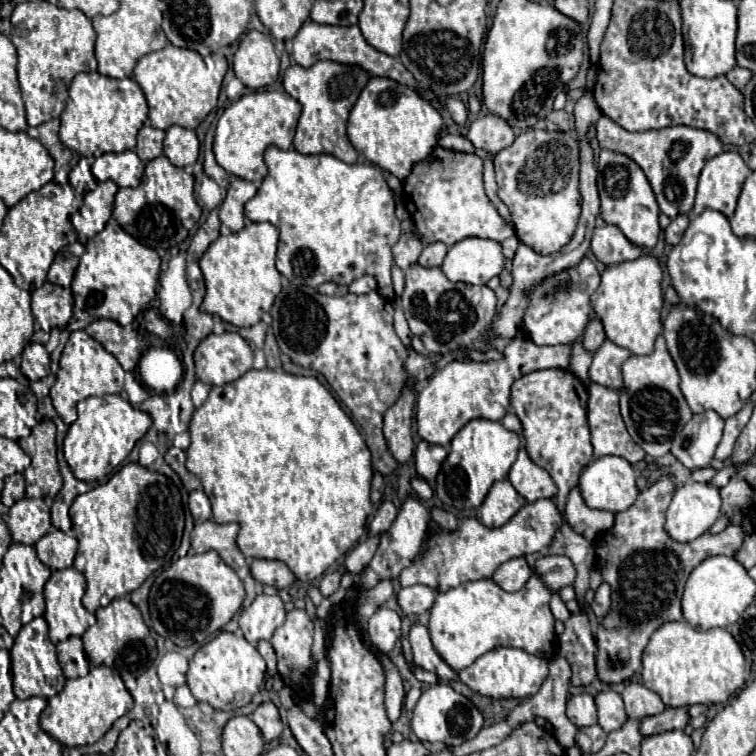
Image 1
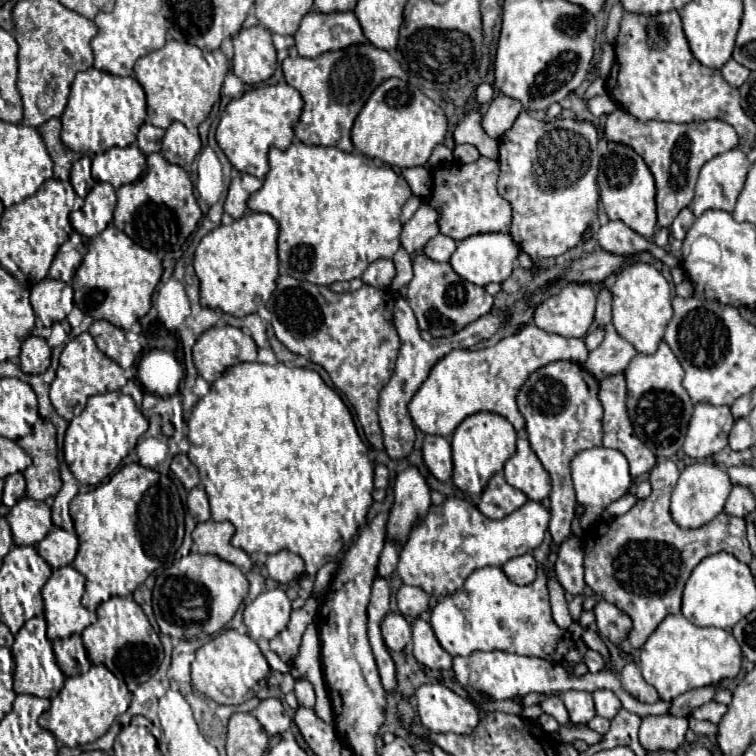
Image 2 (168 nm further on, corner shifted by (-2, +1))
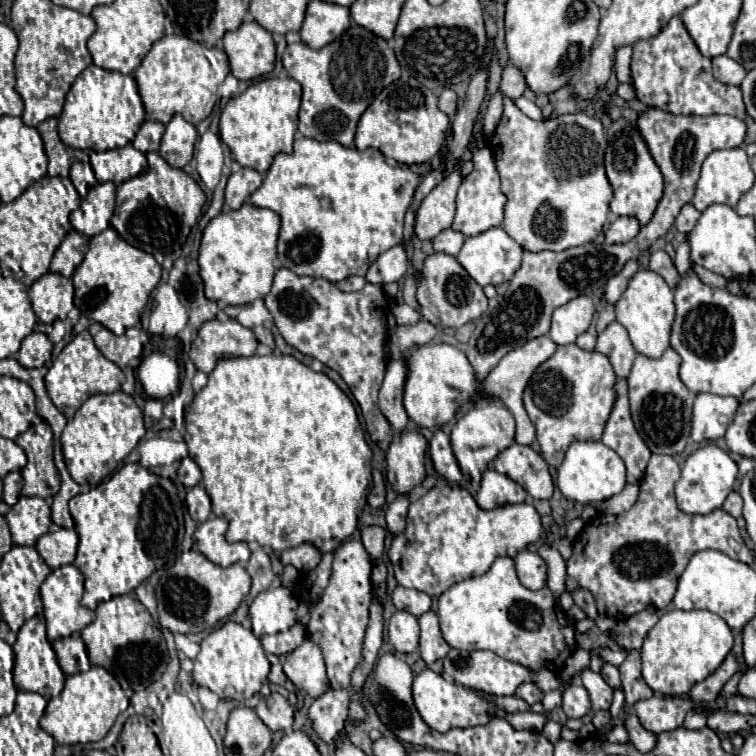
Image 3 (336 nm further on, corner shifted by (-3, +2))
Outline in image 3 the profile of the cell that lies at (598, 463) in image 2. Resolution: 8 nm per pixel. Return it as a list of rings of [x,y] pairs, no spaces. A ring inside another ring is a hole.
[[[576,441],[568,447],[564,461],[558,467],[558,479],[556,479],[562,495],[570,501],[578,501],[582,505],[606,501],[612,495],[620,493],[626,485],[626,467],[622,459],[606,447],[602,441]]]

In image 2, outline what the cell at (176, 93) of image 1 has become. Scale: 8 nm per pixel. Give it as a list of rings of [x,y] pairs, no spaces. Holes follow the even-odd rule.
[[[169,40],[161,50],[149,52],[147,56],[139,58],[135,62],[135,78],[139,80],[139,84],[143,86],[143,90],[147,94],[149,122],[159,126],[159,128],[169,128],[169,124],[175,120],[175,122],[185,124],[189,130],[195,130],[209,116],[213,104],[220,99],[221,86],[229,71],[229,67],[230,61],[220,50],[201,52],[193,44],[177,42],[177,40]]]

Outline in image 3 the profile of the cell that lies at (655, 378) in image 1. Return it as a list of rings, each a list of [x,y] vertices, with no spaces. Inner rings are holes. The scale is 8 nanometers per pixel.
[[[666,349],[666,353],[660,359],[638,355],[626,379],[632,421],[652,453],[666,453],[666,455],[682,453],[690,437],[690,417],[696,395],[688,391],[688,387],[684,387],[684,383],[678,377],[680,361],[682,359],[674,349]]]

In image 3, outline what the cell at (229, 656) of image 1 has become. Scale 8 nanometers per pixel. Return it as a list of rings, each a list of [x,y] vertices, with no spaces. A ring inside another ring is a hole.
[[[226,621],[200,643],[200,653],[194,659],[192,677],[198,685],[212,689],[220,699],[244,701],[260,691],[262,683],[268,677],[268,671],[270,663],[264,655],[260,639],[240,623]]]

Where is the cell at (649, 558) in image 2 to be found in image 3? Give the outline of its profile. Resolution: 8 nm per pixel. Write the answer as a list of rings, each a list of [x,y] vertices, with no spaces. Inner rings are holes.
[[[652,455],[644,477],[640,479],[640,493],[634,507],[620,515],[596,515],[572,543],[572,557],[566,561],[566,591],[572,593],[576,589],[588,589],[596,601],[598,609],[628,609],[626,613],[638,613],[646,607],[664,609],[672,603],[676,593],[678,577],[686,569],[688,561],[696,551],[714,549],[722,551],[732,559],[752,565],[754,557],[746,549],[736,519],[730,517],[726,511],[716,509],[708,515],[688,515],[678,509],[674,497],[674,483],[680,477],[680,467],[670,455]]]

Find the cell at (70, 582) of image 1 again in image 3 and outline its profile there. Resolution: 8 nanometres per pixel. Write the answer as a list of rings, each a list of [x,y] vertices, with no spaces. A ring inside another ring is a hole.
[[[74,565],[58,567],[46,577],[46,581],[40,587],[40,595],[42,595],[42,603],[44,603],[44,619],[46,619],[46,627],[48,627],[48,641],[54,641],[58,637],[68,637],[76,631],[82,631],[88,623],[94,621],[94,611],[80,605],[82,593],[84,593],[84,575]]]

